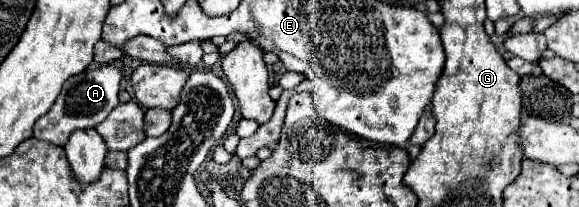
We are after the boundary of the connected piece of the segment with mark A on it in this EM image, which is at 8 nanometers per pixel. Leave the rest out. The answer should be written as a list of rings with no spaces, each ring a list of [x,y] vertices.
[[[103,64],[103,66],[97,66],[93,70],[85,70],[73,78],[69,78],[63,84],[63,90],[57,96],[51,110],[35,122],[33,136],[37,140],[47,140],[51,144],[65,146],[65,142],[73,130],[95,128],[119,104],[119,98],[117,98],[119,82],[121,82],[121,70],[111,64]]]

